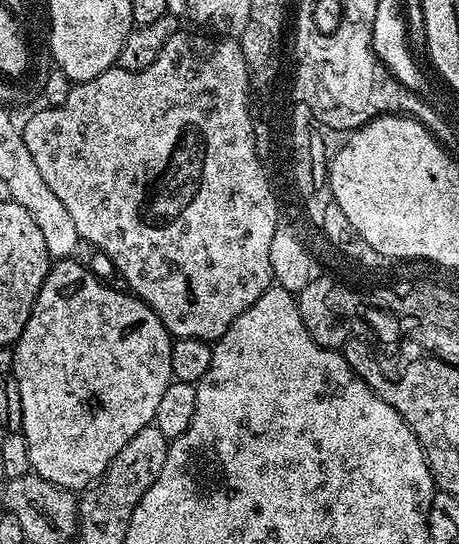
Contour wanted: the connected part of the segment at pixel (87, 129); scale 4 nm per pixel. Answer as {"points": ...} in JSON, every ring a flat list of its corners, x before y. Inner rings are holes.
{"points":[[178,30,171,42,159,50,159,58,155,58,147,70,132,72,114,66,95,78,74,83,67,94,67,102,41,106,23,124,21,136,27,142,27,150,31,150,31,158,35,158,35,166,39,166,39,174,43,174,47,186,51,186,59,202,63,202,63,207,70,212,82,241,86,245,94,244,121,271,122,278,129,283,128,291,155,310,170,336,216,342,233,325,235,318,242,316,274,283,272,244,276,228,273,227,273,200,253,154,244,104,246,67,235,46,237,41,192,31]]}

